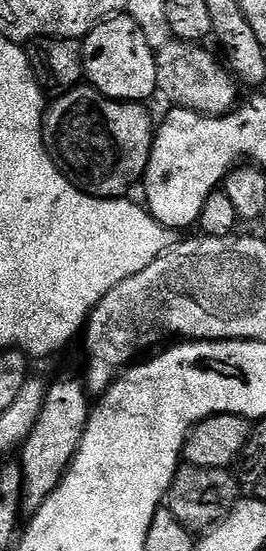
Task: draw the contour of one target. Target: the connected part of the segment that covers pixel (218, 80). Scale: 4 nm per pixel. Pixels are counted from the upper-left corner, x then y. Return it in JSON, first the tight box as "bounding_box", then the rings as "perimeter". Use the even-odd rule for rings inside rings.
{"bounding_box":[156,40,237,117],"perimeter":[[[173,40],[172,44],[159,49],[156,55],[156,88],[164,97],[176,107],[193,109],[196,113],[204,113],[208,117],[223,117],[237,108],[236,85],[233,74],[222,64],[219,56],[211,57],[200,43],[185,43]]]}

